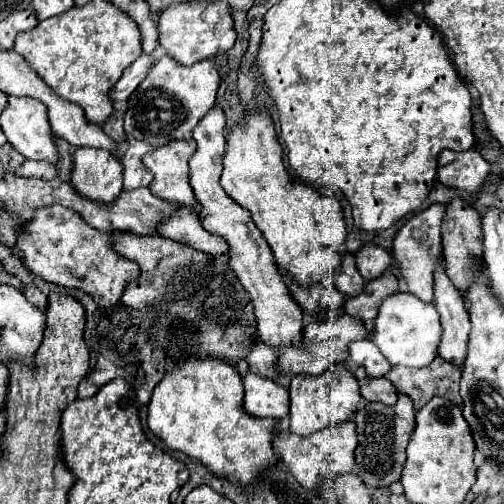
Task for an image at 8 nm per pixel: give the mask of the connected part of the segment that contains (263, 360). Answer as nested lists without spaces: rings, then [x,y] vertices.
[[[254,342],[246,362],[250,366],[250,370],[262,378],[272,378],[278,380],[279,374],[276,374],[275,363],[278,359],[278,353],[270,346],[266,346],[264,342]]]

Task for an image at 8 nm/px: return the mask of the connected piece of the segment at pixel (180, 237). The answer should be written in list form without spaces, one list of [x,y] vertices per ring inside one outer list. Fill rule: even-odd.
[[[178,208],[170,218],[164,218],[158,224],[158,234],[182,242],[194,250],[200,250],[204,254],[226,254],[228,252],[228,244],[222,236],[214,236],[210,232],[206,232],[200,224],[200,218],[194,210],[190,208]]]

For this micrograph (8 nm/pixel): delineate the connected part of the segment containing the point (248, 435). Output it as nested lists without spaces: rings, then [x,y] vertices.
[[[204,358],[182,362],[156,384],[148,404],[148,428],[168,448],[202,462],[212,474],[252,484],[276,460],[272,452],[274,420],[250,416],[242,406],[242,396],[242,378],[224,360]]]

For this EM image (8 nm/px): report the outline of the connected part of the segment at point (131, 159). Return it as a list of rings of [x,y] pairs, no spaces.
[[[128,138],[128,150],[122,156],[122,166],[124,166],[124,190],[134,190],[140,186],[150,186],[152,182],[152,174],[150,170],[142,164],[142,156],[152,152],[154,146],[136,140],[136,138]]]

